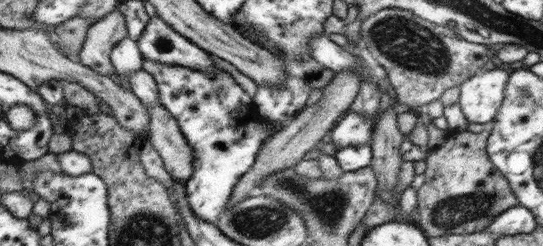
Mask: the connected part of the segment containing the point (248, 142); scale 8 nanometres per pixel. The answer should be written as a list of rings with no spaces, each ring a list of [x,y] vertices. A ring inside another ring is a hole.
[[[145,60],[143,70],[152,75],[158,85],[161,105],[177,120],[177,125],[186,141],[194,148],[194,171],[185,187],[185,199],[192,213],[206,223],[215,222],[230,202],[234,187],[242,175],[256,161],[258,151],[264,145],[264,140],[280,130],[257,124],[253,99],[234,81],[228,73],[219,74],[215,79],[209,79],[201,71],[192,71],[186,67],[162,66]]]

